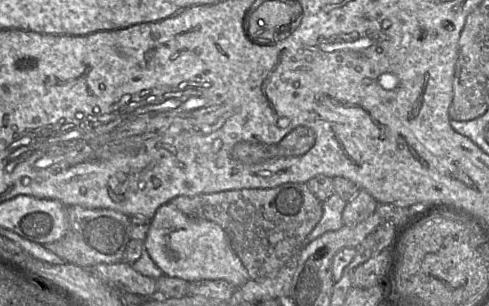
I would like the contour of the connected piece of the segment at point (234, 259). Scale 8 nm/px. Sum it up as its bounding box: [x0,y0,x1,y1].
[144,203,250,288]

